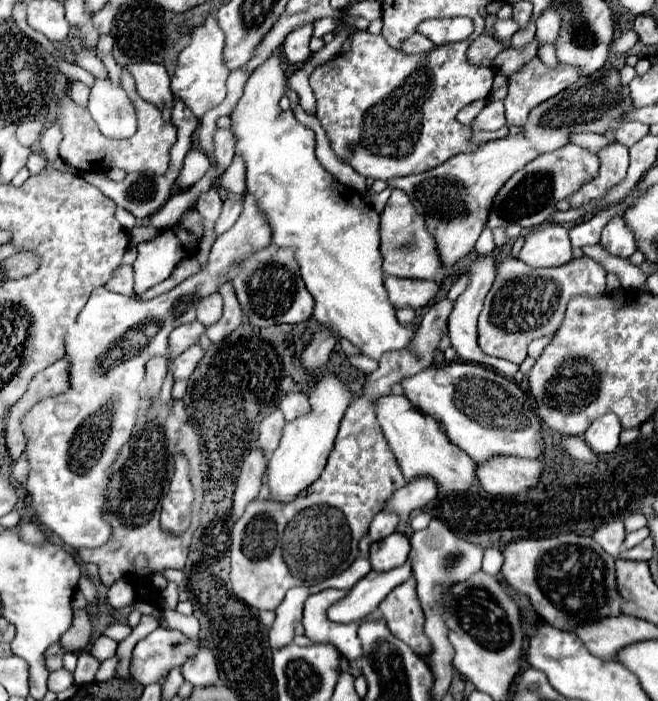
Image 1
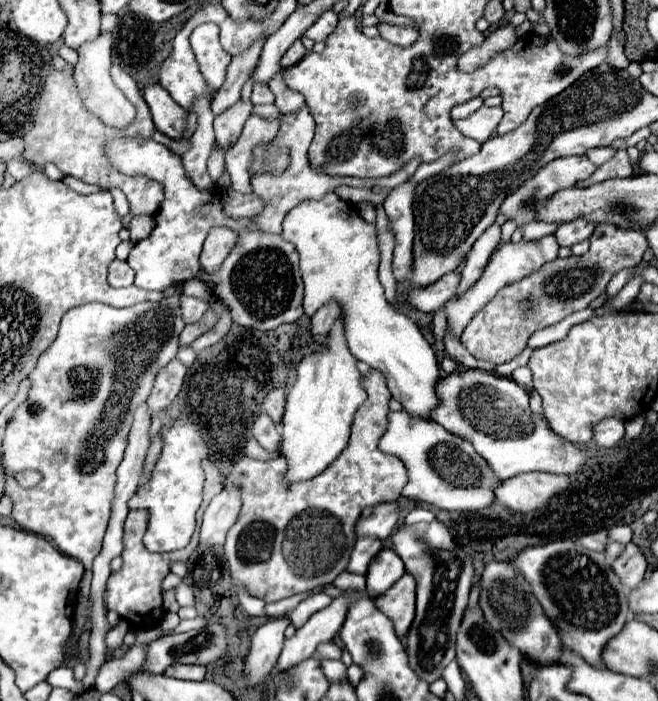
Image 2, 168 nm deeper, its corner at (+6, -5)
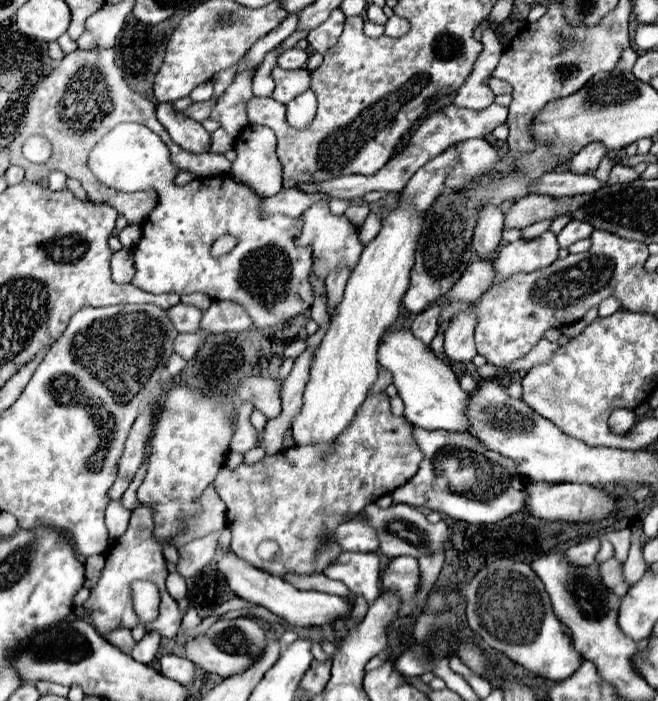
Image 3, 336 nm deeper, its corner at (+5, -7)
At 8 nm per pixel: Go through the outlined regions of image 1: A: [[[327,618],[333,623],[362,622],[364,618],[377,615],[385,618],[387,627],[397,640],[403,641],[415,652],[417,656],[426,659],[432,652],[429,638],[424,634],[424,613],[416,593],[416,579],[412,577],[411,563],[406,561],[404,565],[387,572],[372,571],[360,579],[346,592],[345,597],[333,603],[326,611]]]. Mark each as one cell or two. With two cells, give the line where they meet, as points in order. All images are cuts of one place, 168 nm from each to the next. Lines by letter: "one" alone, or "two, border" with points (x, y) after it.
A: two, border (411, 575), (378, 605), (377, 611), (379, 614)

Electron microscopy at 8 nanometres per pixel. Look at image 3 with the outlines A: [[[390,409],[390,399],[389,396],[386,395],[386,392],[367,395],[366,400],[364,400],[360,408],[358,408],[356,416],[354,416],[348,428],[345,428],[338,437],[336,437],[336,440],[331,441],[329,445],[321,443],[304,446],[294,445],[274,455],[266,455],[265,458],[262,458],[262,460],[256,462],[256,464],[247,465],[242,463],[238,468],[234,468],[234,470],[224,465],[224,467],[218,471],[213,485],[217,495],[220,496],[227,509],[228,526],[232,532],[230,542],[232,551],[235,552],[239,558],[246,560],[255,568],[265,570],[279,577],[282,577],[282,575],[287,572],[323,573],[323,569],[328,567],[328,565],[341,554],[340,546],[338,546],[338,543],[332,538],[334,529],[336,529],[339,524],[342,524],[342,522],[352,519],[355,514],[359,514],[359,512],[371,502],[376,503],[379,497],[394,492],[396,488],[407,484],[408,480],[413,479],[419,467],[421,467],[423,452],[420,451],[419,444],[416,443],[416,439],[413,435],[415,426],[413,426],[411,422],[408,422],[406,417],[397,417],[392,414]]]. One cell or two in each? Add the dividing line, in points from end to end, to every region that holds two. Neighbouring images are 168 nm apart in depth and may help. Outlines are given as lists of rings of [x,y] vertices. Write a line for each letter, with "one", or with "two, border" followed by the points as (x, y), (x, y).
A: one

